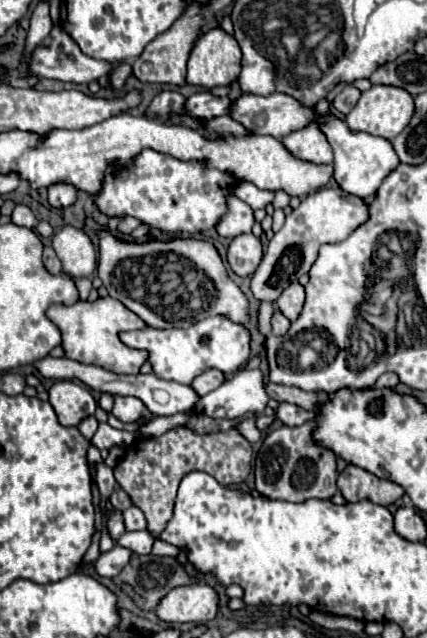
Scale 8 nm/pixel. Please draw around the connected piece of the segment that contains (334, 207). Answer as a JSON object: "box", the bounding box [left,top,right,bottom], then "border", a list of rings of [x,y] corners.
{"box":[251,187,369,301],"border":[[[323,187],[319,191],[305,195],[301,199],[301,205],[287,215],[285,225],[269,241],[263,261],[259,263],[251,279],[253,295],[259,301],[277,301],[277,297],[283,293],[287,285],[295,283],[301,275],[309,273],[321,245],[343,241],[345,237],[349,237],[353,229],[357,229],[357,225],[365,223],[367,219],[369,205],[365,203],[365,199],[345,193],[341,187]]]}

